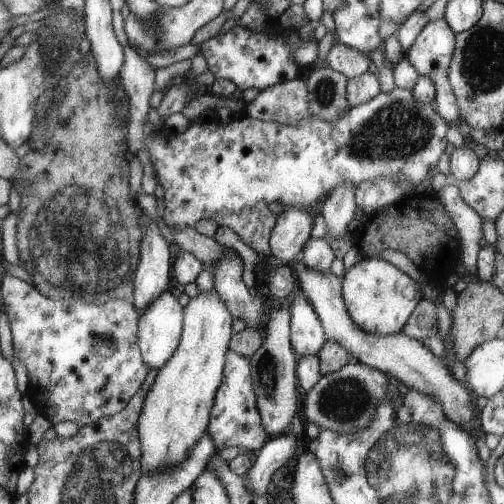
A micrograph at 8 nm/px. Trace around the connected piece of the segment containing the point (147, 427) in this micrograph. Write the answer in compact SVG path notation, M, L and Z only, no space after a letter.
M200 291L198 296L190 298L184 310L184 330L179 348L167 364L158 370L139 416L143 476L160 474L160 470L182 465L186 458L191 457L196 442L200 442L200 438L207 433L211 410L215 406L215 394L223 382L234 315L216 291L210 294Z

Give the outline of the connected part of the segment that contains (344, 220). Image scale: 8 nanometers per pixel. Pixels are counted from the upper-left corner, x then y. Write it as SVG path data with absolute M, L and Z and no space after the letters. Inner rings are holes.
M346 182L320 204L318 211L327 222L327 240L342 239L348 232L348 223L355 218L356 186L348 186Z

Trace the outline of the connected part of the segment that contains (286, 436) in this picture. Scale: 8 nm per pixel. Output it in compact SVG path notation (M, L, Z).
M286 432L277 437L270 437L267 444L253 455L253 465L245 476L248 490L258 496L265 496L274 472L290 462L298 448L298 437Z

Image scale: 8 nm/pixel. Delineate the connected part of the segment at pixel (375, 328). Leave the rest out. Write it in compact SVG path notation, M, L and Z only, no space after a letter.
M383 257L365 258L352 266L342 276L342 292L348 314L354 324L360 330L376 336L400 332L422 298L418 284Z

